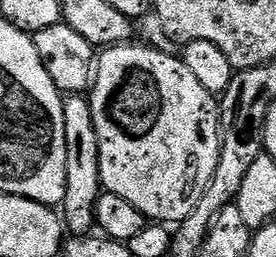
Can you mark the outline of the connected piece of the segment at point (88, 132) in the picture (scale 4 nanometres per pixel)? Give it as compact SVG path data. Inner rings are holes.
M71 94L63 101L65 114L65 146L67 147L67 173L65 174L65 198L61 216L65 228L71 234L87 234L96 227L95 207L101 195L101 166L97 154L97 130L93 130L91 101L86 95Z

